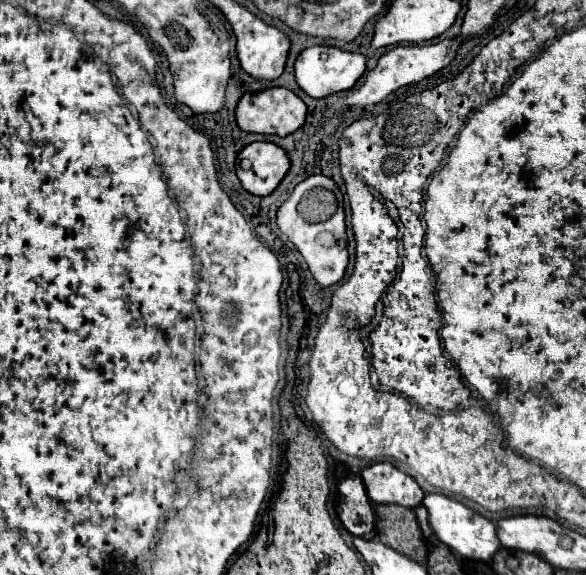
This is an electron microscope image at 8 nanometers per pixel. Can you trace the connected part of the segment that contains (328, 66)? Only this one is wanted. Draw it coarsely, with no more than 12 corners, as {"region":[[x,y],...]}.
{"region":[[314,45],[296,59],[296,83],[314,99],[352,89],[366,57]]}

